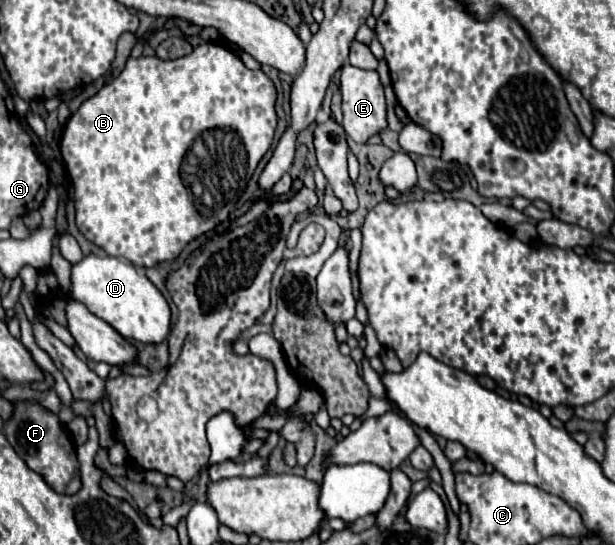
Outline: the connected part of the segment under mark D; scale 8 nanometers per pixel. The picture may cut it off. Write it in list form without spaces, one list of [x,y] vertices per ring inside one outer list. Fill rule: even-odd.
[[[85,256],[79,264],[71,266],[71,298],[83,302],[89,312],[93,312],[95,316],[99,316],[101,320],[105,320],[109,326],[113,326],[123,338],[127,340],[135,340],[141,344],[161,344],[169,338],[171,332],[171,310],[167,300],[163,298],[163,294],[157,290],[157,286],[145,276],[143,270],[139,270],[137,266],[115,258],[115,256]]]

